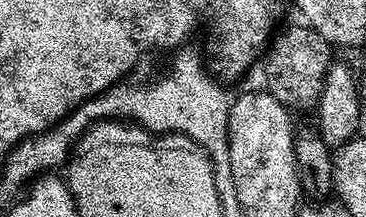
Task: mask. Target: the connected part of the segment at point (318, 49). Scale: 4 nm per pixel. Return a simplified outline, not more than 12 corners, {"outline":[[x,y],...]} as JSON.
{"outline":[[306,25],[272,38],[265,90],[288,109],[318,104],[332,43]]}

